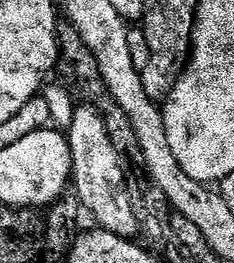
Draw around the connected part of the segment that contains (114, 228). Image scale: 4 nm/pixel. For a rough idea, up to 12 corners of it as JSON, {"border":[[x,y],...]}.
{"border":[[81,104],[66,130],[72,181],[97,226],[141,236],[126,172],[104,126]]}

